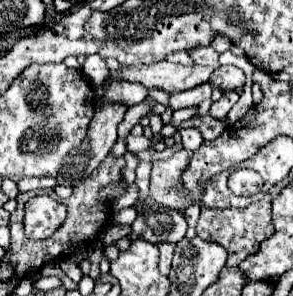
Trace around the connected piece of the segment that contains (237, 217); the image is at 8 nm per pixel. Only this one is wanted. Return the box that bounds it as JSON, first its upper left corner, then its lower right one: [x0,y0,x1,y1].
[196,207,274,267]

